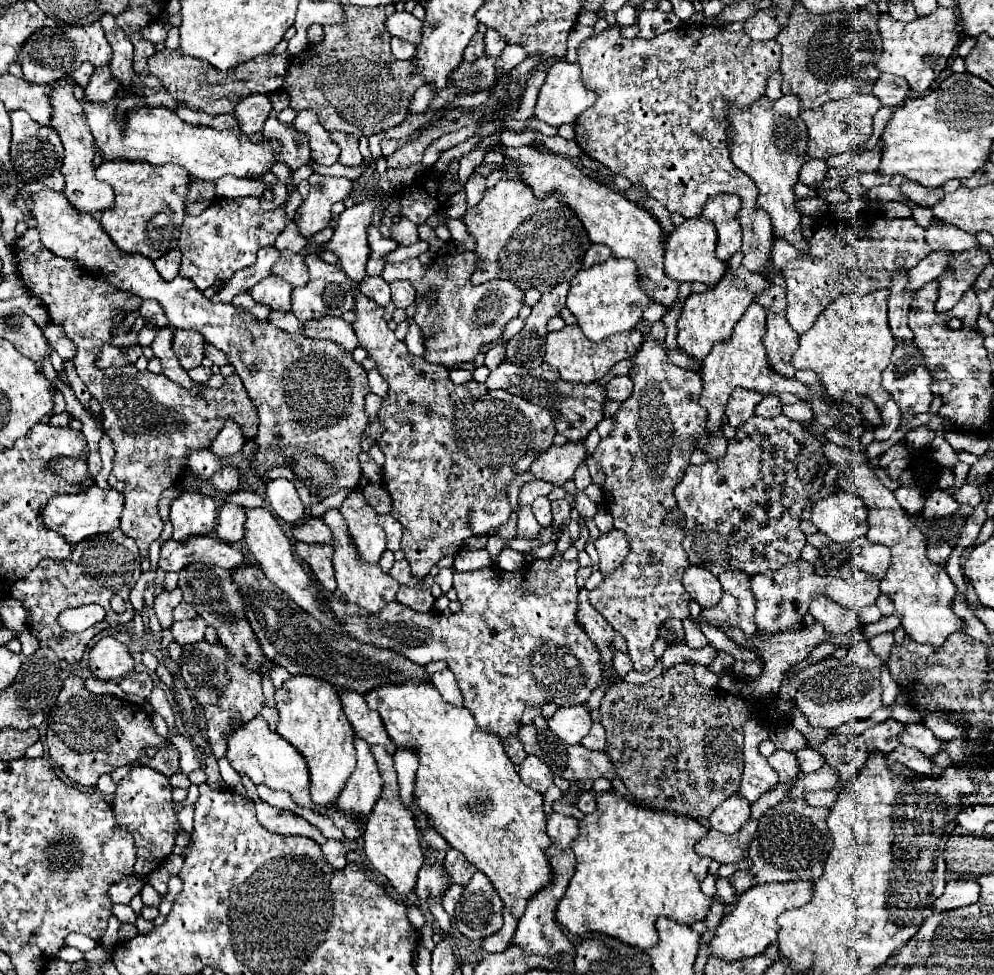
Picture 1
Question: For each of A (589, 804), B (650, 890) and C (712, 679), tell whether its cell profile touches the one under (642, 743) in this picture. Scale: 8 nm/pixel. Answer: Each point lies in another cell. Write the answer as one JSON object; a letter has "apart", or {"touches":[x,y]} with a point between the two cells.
{"A":"apart","B":{"touches":[668,811]},"C":{"touches":[698,682]}}

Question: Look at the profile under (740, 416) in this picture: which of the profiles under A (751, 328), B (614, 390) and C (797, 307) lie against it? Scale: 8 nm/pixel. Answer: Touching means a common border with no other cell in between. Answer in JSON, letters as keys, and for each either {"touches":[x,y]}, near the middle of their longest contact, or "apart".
{"A":{"touches":[743,388]},"B":"apart","C":"apart"}

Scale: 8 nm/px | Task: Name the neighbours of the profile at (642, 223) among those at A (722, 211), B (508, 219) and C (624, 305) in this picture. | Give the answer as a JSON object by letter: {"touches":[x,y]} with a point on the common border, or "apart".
{"A":"apart","B":{"touches":[561,202]},"C":{"touches":[637,274]}}

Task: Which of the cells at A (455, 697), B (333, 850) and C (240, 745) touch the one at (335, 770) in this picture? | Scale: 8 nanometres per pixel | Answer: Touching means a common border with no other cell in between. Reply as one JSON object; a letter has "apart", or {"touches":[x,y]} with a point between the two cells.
{"A":"apart","B":"apart","C":{"touches":[307,769]}}

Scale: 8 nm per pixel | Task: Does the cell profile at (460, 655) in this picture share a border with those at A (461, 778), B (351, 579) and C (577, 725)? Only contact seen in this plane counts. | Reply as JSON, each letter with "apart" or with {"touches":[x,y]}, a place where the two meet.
{"A":{"touches":[493,732]},"B":{"touches":[368,613]},"C":{"touches":[572,705]}}

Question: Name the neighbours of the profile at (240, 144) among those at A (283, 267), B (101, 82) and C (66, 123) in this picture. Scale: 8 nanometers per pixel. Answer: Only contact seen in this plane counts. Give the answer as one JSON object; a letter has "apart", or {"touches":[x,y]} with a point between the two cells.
{"A":"apart","B":{"touches":[99,102]},"C":{"touches":[88,125]}}

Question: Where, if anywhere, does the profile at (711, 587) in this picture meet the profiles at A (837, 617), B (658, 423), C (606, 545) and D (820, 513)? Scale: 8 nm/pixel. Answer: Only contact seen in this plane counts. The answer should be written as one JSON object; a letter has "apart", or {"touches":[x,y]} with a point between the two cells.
{"A":"apart","B":{"touches":[682,582]},"C":"apart","D":"apart"}

